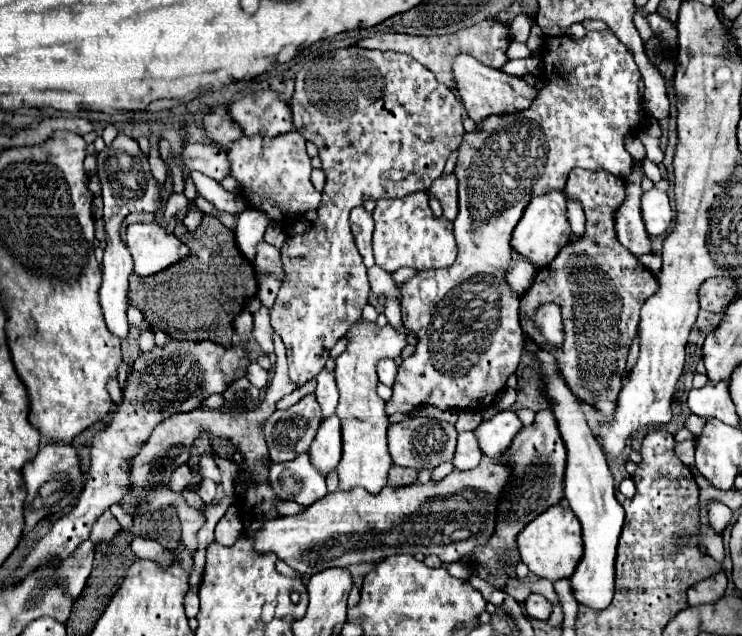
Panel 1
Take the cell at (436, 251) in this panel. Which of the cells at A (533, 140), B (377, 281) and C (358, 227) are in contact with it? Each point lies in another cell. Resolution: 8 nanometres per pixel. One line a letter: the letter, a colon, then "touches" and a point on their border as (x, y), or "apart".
A: touches (456, 253)
B: touches (383, 269)
C: touches (372, 238)

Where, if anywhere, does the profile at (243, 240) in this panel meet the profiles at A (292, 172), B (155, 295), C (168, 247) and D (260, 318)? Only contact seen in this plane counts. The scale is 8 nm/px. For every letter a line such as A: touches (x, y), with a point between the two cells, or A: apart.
A: touches (261, 211)
B: touches (239, 249)
C: apart
D: apart

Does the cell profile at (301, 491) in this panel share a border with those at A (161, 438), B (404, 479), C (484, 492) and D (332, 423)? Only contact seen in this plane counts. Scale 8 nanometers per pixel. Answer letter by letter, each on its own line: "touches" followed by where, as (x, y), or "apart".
A: touches (268, 473)
B: apart
C: touches (316, 501)
D: touches (315, 467)

